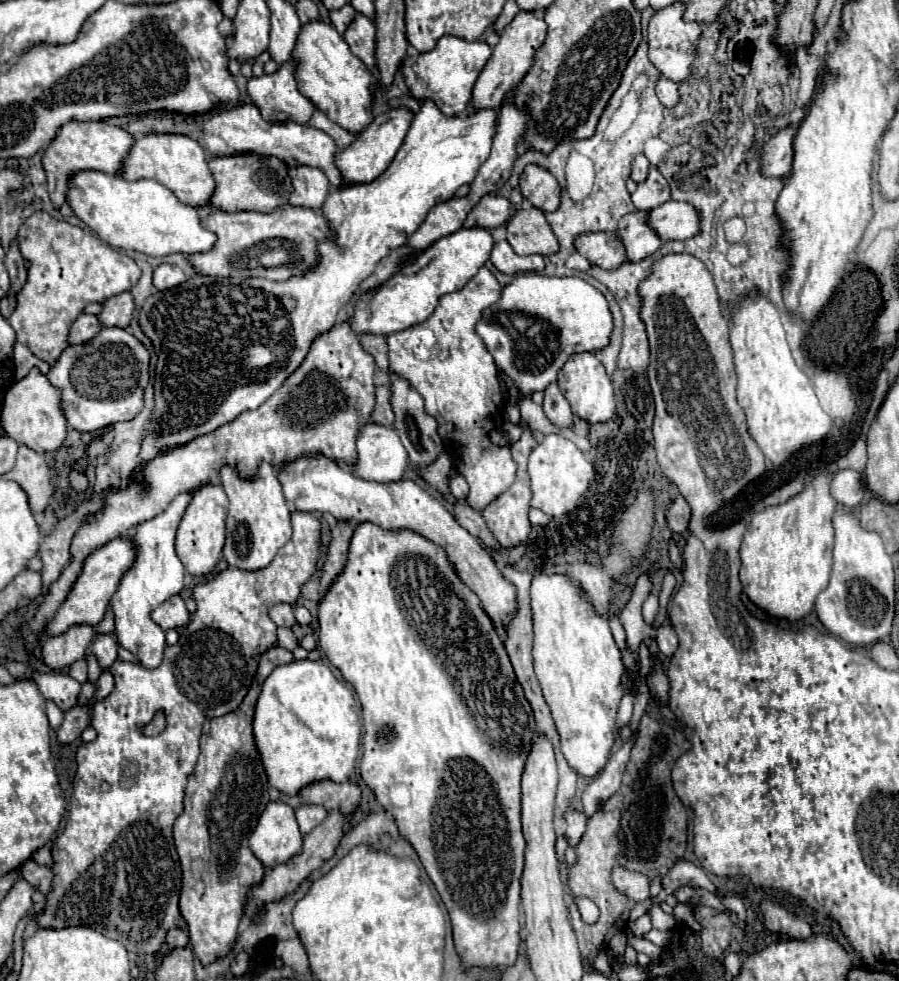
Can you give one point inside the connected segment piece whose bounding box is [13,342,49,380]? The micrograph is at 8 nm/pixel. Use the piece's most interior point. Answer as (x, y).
(24, 360)

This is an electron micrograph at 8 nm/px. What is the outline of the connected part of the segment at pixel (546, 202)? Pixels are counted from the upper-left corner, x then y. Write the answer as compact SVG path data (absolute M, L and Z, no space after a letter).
M529 164L521 174L519 186L523 198L527 198L535 208L543 212L555 212L559 208L561 188L547 170Z

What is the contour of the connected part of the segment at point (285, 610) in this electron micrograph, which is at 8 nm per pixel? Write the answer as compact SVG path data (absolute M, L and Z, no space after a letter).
M275 604L271 606L269 610L269 616L271 620L277 624L277 626L293 626L295 624L295 616L293 616L293 608L289 604Z

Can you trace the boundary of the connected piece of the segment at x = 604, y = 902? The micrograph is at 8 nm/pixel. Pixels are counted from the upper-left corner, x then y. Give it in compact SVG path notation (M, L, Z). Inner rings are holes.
M645 714L641 718L639 738L631 750L631 760L623 774L619 792L611 796L587 822L587 832L575 848L577 864L569 868L567 884L573 896L585 896L601 910L601 916L593 926L581 922L577 914L573 916L573 928L585 958L591 958L595 950L609 944L613 932L625 928L623 924L629 920L629 912L635 908L635 900L627 900L627 896L623 896L623 892L611 884L613 866L619 864L633 868L635 872L643 872L649 880L653 880L657 876L667 876L675 862L685 854L687 810L673 790L671 768L689 748L689 740L679 730Z

